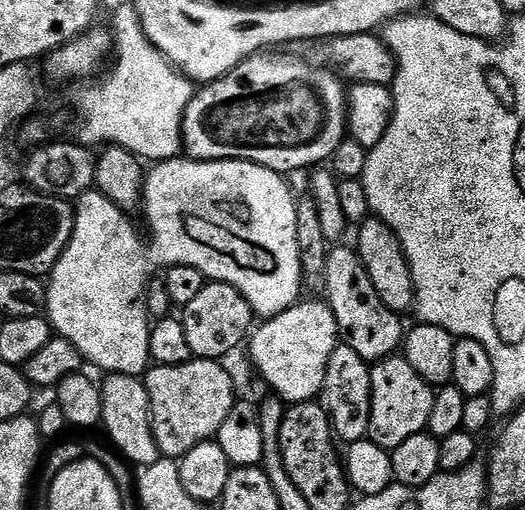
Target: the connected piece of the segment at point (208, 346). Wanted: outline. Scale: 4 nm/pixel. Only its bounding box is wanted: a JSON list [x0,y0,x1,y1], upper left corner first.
[180,281,256,361]

